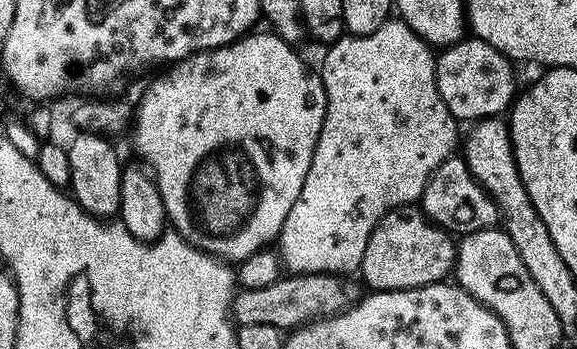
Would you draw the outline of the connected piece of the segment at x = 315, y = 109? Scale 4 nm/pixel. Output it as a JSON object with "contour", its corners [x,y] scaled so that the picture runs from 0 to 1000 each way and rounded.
{"contour":[[[475,92],[442,95],[430,95],[395,132],[374,143],[352,143],[345,155],[328,158],[314,178],[291,186],[277,223],[263,229],[262,249],[250,264],[248,284],[232,307],[234,430],[250,453],[243,456],[269,504],[295,650],[329,705],[367,728],[395,756],[418,754],[438,734],[438,722],[468,708],[473,688],[482,685],[484,656],[494,642],[494,619],[501,596],[508,596],[511,567],[522,562],[522,527],[529,504],[536,504],[539,436],[549,424],[553,364],[558,361],[567,318],[567,278],[563,252],[556,244],[555,215],[548,203],[544,212],[539,201],[525,201],[523,172],[511,158],[513,135],[482,109]]]}

